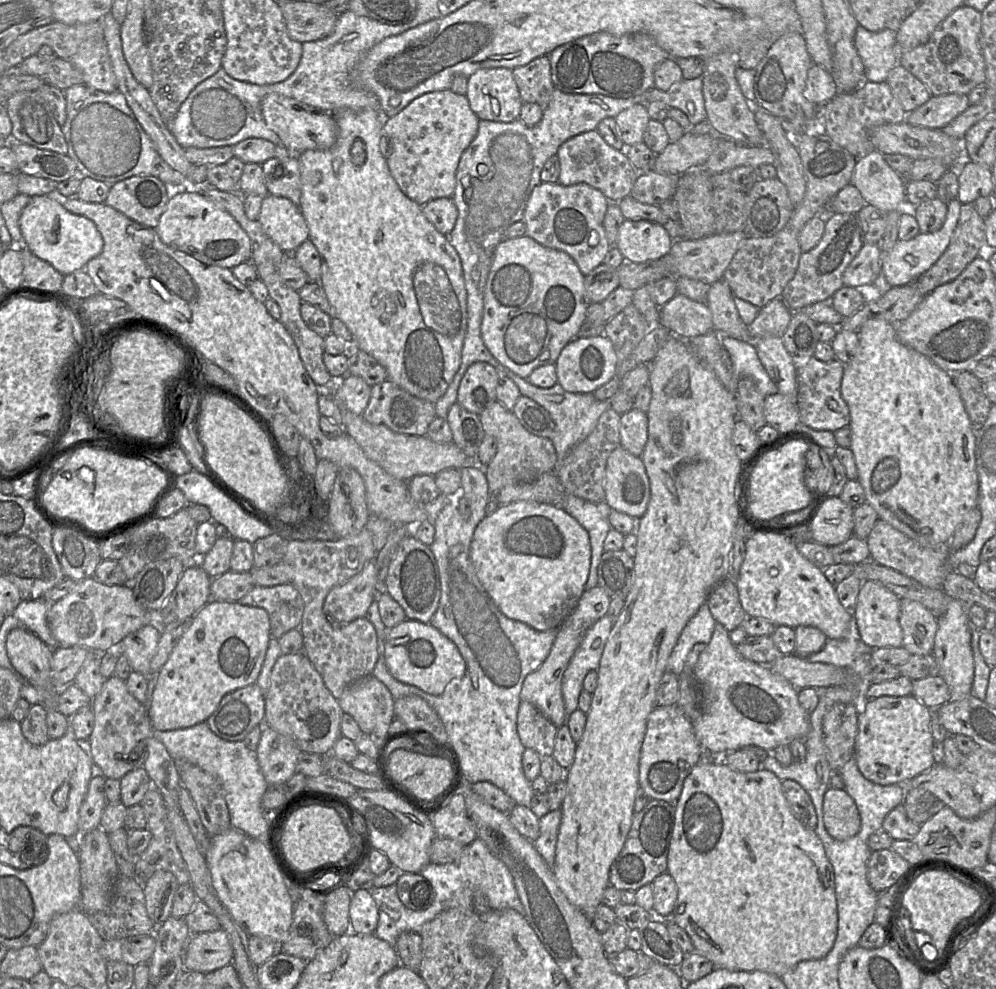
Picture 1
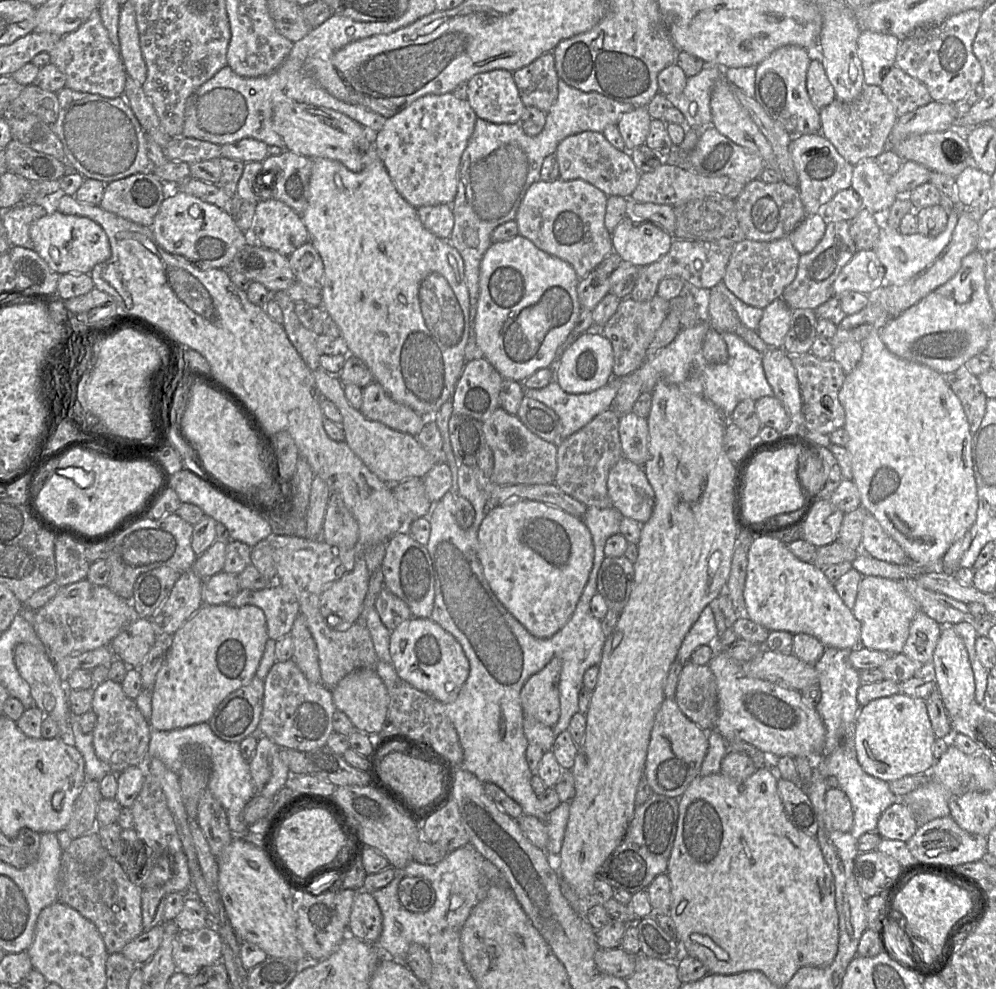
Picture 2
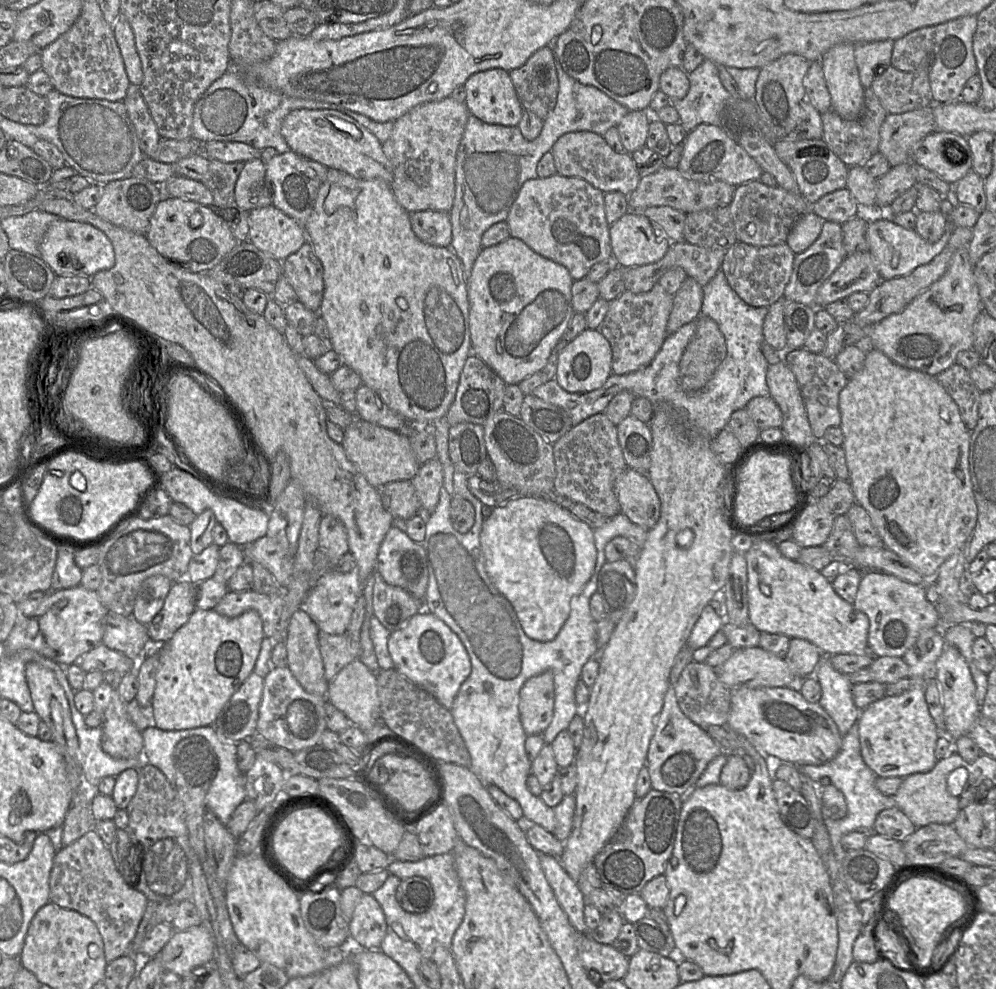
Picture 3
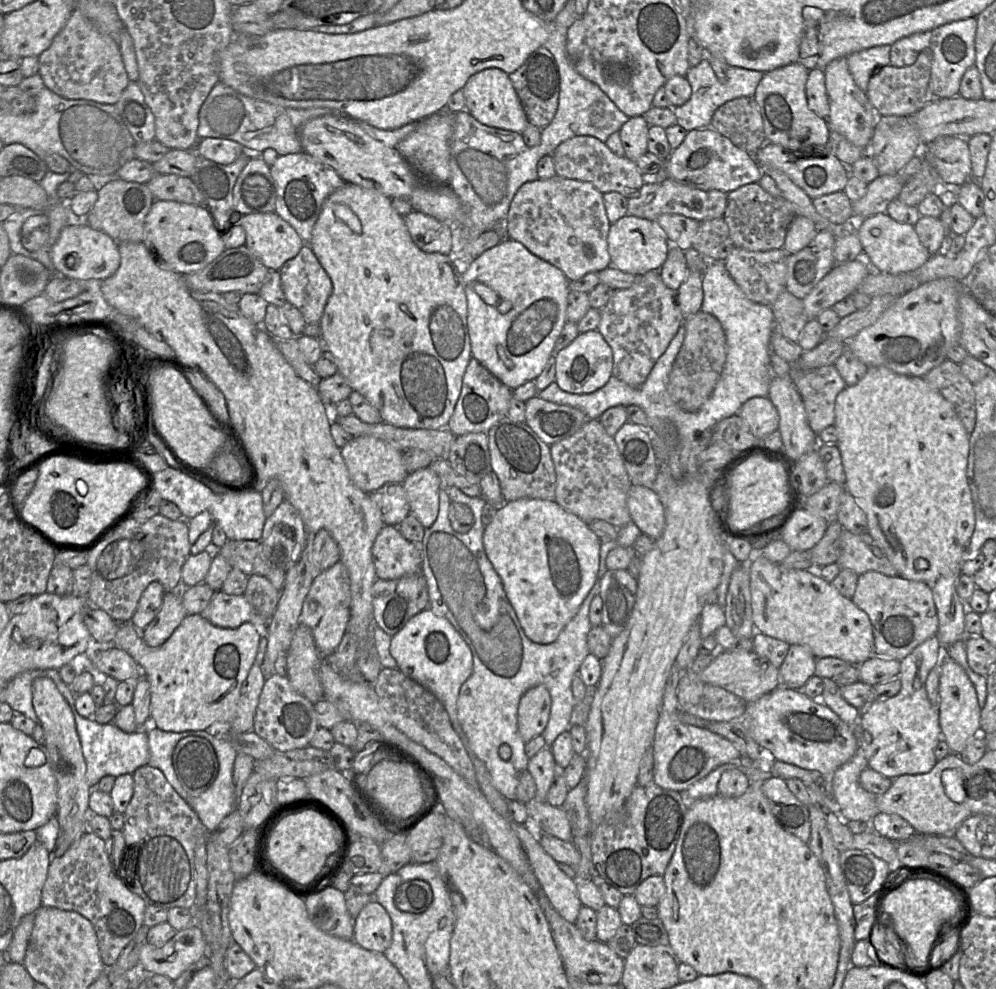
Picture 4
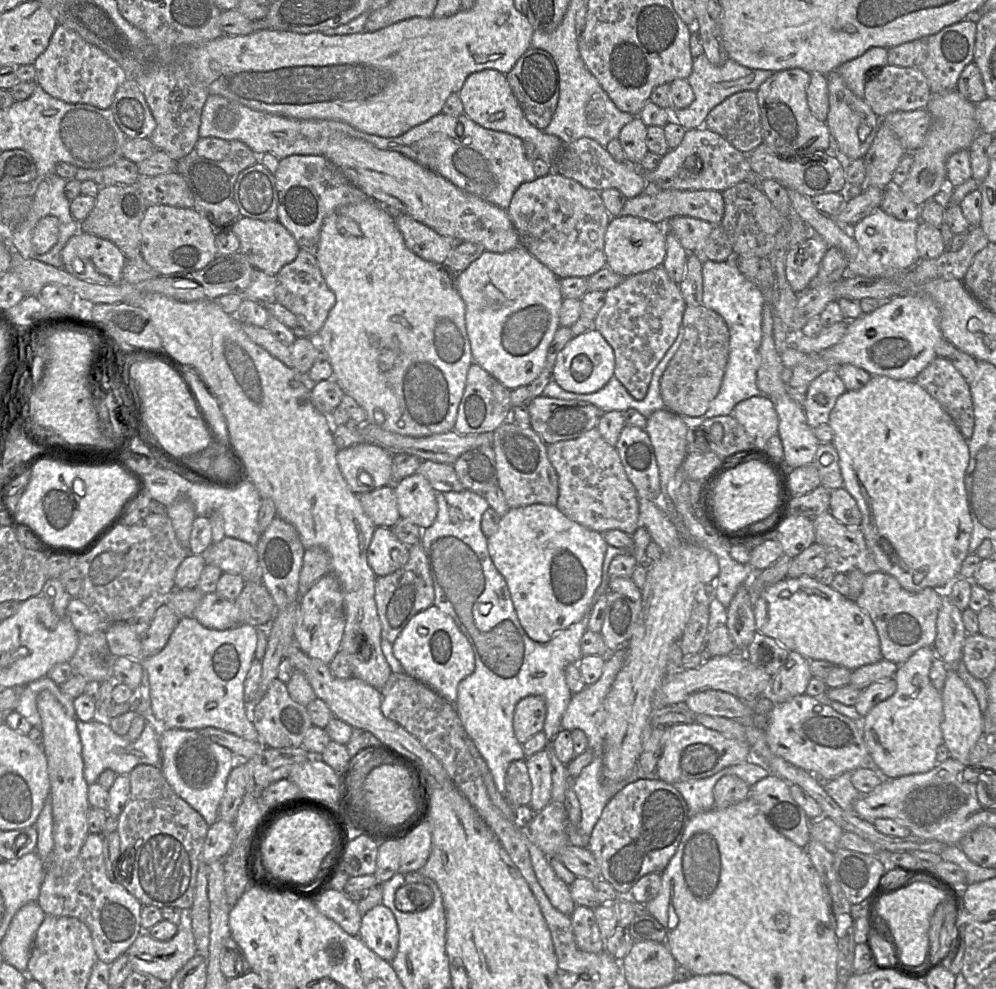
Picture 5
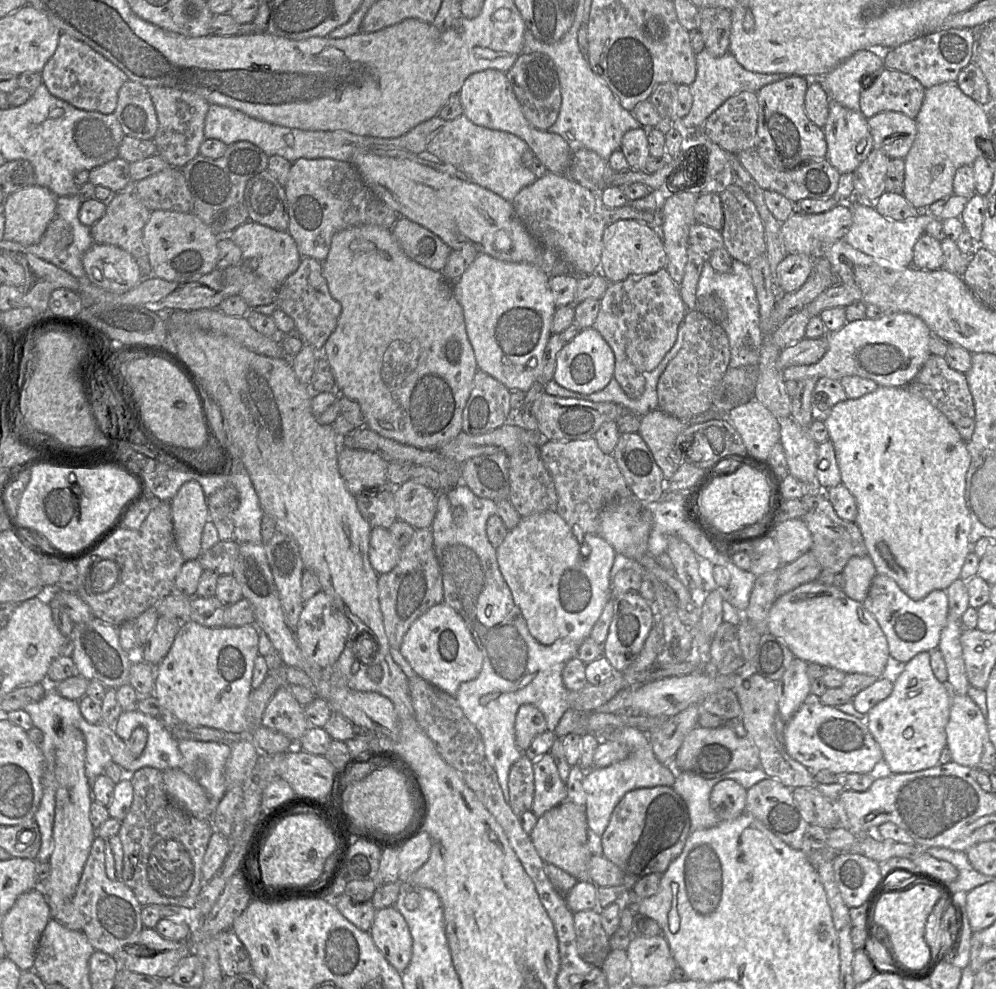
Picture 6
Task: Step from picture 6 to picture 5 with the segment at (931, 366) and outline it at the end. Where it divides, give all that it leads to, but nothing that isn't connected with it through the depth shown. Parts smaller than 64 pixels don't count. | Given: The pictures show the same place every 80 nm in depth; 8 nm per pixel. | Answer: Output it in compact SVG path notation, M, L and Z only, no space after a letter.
M937 356L915 381L941 404L963 436L969 440L975 426L970 384L951 360Z

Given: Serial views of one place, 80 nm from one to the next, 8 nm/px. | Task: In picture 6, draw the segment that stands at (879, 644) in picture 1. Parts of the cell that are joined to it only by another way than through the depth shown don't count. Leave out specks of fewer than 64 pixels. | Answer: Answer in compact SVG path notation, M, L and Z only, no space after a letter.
M877 574L863 605L873 614L883 630L892 659L907 663L920 652L938 649L941 632L949 613L946 591L934 590L924 599L915 601L901 590L895 580L885 574Z

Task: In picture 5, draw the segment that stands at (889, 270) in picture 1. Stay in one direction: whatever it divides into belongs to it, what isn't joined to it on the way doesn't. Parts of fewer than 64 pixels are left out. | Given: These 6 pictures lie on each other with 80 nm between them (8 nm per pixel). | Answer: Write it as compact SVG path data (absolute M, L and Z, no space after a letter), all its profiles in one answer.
M879 207L849 230L866 254L871 254L884 266L896 270L909 270L921 260L916 247L916 232L920 222L920 219L898 220Z

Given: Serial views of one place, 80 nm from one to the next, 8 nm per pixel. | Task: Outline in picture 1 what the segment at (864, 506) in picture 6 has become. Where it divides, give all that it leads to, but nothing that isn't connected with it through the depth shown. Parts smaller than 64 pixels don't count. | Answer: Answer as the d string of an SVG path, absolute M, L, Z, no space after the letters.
M869 319L862 325L858 336L858 351L854 358L845 364L841 383L841 395L850 409L851 421L849 427L852 432L850 449L855 456L858 481L864 488L866 502L876 510L879 519L888 522L923 547L931 547L939 543L949 543L965 515L973 508L978 507L979 495L979 477L976 464L976 435L973 431L960 391L953 381L953 375L940 368L924 354L903 344L897 336L897 324L892 324L882 319Z

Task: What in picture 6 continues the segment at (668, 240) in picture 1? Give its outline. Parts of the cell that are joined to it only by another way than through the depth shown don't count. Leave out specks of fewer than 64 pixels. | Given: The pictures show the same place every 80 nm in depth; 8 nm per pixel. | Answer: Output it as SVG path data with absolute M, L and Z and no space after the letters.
M620 219L606 226L602 237L600 273L610 282L652 274L665 268L666 252L656 229L634 219Z

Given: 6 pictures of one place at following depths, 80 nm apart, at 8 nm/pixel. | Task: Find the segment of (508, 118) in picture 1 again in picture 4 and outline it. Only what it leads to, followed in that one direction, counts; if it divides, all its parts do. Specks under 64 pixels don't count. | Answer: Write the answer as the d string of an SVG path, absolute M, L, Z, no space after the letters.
M488 68L472 75L463 87L465 110L480 123L522 134L529 121L509 75L498 68Z

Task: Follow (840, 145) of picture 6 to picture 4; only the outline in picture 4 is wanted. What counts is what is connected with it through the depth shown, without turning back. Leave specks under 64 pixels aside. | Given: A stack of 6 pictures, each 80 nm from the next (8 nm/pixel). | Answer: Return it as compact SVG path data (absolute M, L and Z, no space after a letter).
M847 57L832 60L824 68L824 74L830 106L830 112L827 118L830 130L843 135L850 143L867 150L868 153L878 117L883 116L877 115L868 99L867 93L856 85L848 67Z

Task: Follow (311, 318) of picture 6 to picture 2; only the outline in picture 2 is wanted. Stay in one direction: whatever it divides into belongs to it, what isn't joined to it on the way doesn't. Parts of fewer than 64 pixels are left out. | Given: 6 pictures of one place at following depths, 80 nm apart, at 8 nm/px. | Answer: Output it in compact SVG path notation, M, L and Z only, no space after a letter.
M307 241L301 245L288 256L288 260L296 282L322 289L324 265L312 243Z

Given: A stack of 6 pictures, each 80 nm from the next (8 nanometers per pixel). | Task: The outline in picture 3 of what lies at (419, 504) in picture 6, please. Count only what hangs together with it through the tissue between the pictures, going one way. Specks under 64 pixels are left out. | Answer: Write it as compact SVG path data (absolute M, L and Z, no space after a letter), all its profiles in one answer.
M438 458L421 465L411 481L422 509L432 514L437 508L440 490L443 487L443 467Z

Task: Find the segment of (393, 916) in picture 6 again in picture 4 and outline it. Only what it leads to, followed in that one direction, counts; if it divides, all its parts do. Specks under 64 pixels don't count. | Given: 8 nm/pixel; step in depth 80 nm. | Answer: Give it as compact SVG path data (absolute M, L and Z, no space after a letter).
M369 901L354 920L353 941L370 951L384 952L392 942L392 922L385 908Z

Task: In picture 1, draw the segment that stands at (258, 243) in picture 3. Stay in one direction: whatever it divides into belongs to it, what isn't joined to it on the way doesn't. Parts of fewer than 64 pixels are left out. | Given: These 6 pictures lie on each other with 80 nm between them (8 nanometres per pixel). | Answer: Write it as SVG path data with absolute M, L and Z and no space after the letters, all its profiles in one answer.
M268 194L257 220L263 232L285 253L293 253L309 239L309 229L299 206L288 198Z

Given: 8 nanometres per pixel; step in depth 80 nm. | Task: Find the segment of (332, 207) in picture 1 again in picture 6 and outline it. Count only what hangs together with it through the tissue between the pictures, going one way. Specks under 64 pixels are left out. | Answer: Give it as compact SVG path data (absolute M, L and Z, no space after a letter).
M376 225L353 226L337 232L332 238L327 257L322 262L322 275L330 295L340 303L341 313L336 328L318 352L327 359L331 367L336 389L359 404L365 426L385 438L425 450L437 450L460 434L463 409L473 388L473 379L478 368L466 333L463 309L454 296L452 283L441 271L426 268L409 258L395 240L391 228Z

